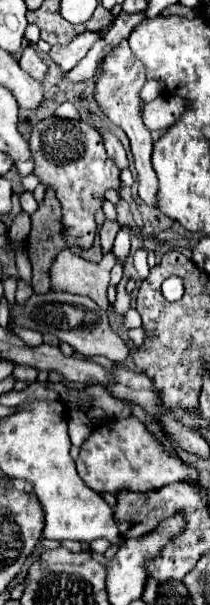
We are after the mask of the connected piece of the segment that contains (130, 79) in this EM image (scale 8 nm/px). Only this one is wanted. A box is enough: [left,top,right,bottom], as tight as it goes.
[96,40,158,206]

